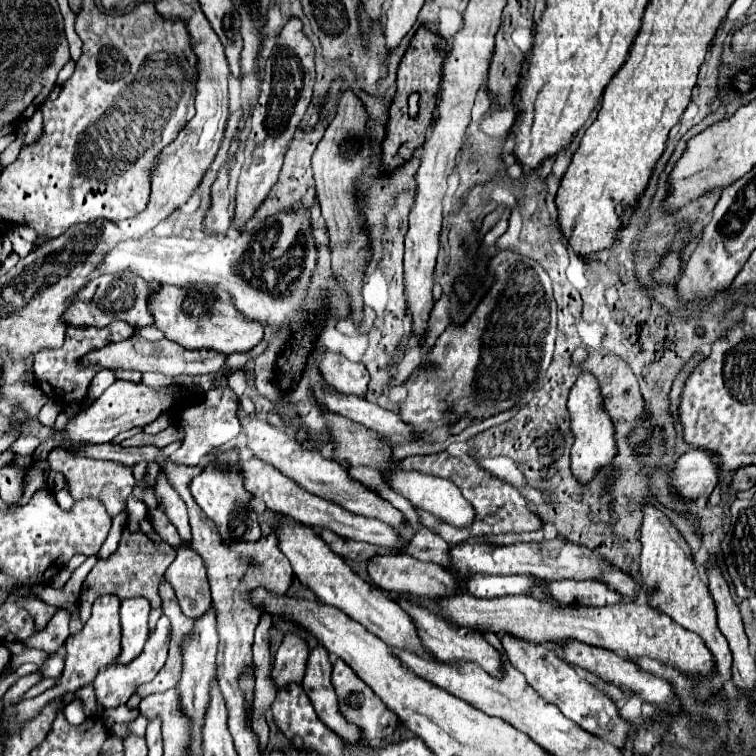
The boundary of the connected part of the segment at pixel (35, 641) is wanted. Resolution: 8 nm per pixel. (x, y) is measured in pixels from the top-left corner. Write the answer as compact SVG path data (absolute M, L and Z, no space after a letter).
M58 609L44 631L33 634L22 643L24 643L26 649L38 649L47 653L55 652L70 635L70 631L68 631L70 619L72 619L70 613L64 613L64 609Z

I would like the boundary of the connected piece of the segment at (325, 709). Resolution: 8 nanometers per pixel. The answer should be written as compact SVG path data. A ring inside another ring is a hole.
M316 645L310 651L308 663L306 663L306 675L302 679L302 687L304 687L306 695L310 697L318 717L334 733L344 737L348 743L356 745L356 743L360 743L360 731L356 729L356 725L348 723L340 715L336 693L334 693L334 687L330 683L330 675L332 675L330 655L328 655L326 649L320 649L320 645Z

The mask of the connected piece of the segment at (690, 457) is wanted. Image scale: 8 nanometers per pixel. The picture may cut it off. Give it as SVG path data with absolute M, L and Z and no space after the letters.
M690 449L684 453L674 465L674 489L682 497L698 499L700 495L710 495L718 485L720 475L716 473L716 465L712 465L712 457L704 453L704 449Z

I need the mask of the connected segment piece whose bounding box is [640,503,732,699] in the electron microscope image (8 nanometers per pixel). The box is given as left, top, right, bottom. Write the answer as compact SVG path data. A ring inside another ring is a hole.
M642 503L644 523L642 523L642 565L640 565L640 577L644 581L644 587L654 591L648 605L670 615L676 623L686 627L688 631L694 631L702 637L706 647L712 651L716 659L716 671L710 677L694 677L698 697L706 699L730 679L730 665L732 665L732 651L728 649L726 637L718 629L716 621L716 603L712 601L712 593L708 589L706 579L698 573L698 567L690 555L690 547L684 541L682 533L674 527L674 523L664 515L662 509L658 509L654 503Z

